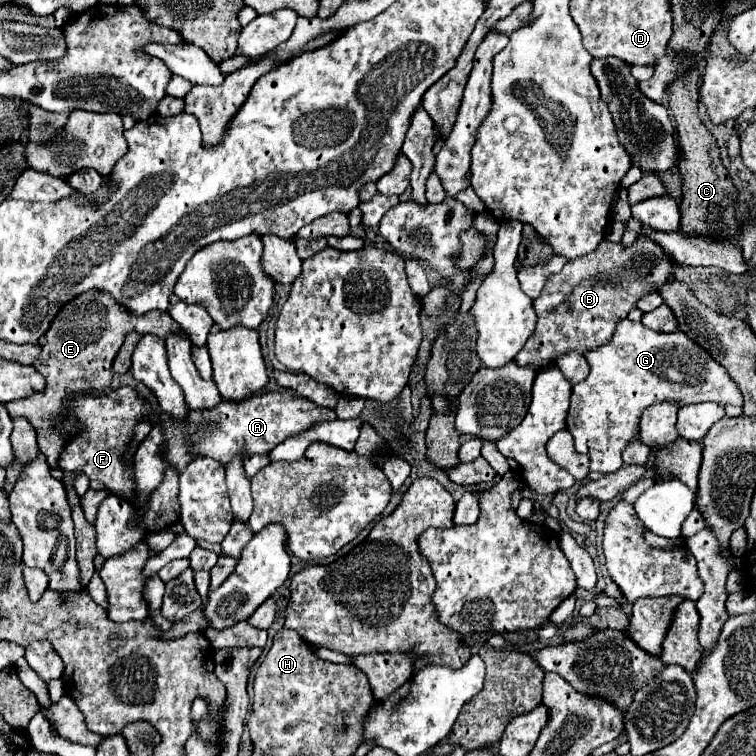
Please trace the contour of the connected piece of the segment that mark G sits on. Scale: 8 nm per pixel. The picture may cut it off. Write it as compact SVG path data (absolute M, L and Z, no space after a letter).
M629 318L621 320L609 340L609 344L603 344L601 348L591 350L585 354L589 362L589 376L573 386L571 394L571 408L567 412L567 430L571 432L575 440L575 448L581 454L587 454L591 458L591 470L599 474L611 474L617 472L623 464L621 452L625 450L627 442L635 436L641 420L641 412L655 404L655 402L675 402L675 404L695 404L695 402L717 402L717 404L733 404L743 406L743 396L737 388L737 384L729 378L725 368L721 368L719 362L715 362L701 346L697 346L693 340L689 340L681 330L675 332L653 332L645 328L641 322L631 322Z

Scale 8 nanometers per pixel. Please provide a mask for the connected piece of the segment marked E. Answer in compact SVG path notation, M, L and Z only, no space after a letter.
M85 292L77 296L75 300L67 302L63 310L53 320L49 332L43 338L41 354L33 362L35 370L41 372L47 380L47 386L43 392L37 392L29 398L15 400L5 404L11 418L27 418L37 434L39 450L47 456L49 464L57 468L57 460L61 456L61 450L65 448L65 436L69 436L75 428L67 428L67 422L63 422L63 428L59 428L59 422L55 422L53 416L61 412L61 406L69 394L87 394L87 392L105 392L113 378L111 360L119 352L125 336L129 332L153 334L159 338L169 336L169 332L185 332L179 328L179 324L161 310L151 310L143 316L133 316L125 308L121 308L109 294L105 292Z

